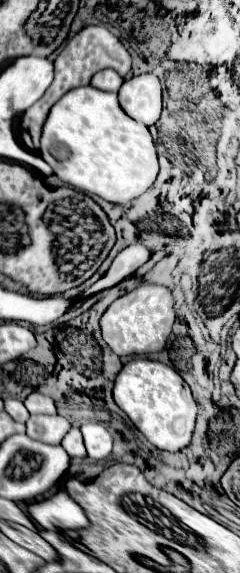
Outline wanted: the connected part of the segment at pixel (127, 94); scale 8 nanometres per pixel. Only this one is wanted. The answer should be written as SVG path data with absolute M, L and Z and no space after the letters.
M142 73L124 81L118 95L120 95L120 107L124 107L124 111L132 115L132 119L142 121L148 127L160 119L162 85L156 75Z

